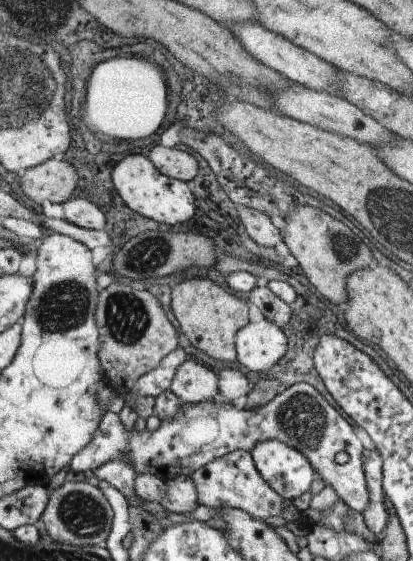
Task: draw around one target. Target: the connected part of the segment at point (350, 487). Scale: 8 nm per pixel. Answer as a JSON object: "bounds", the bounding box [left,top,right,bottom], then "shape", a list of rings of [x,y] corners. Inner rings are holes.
{"bounds":[70,383,368,513],"shape":[[[298,383],[275,396],[271,403],[253,410],[237,410],[231,403],[222,398],[213,401],[202,401],[201,403],[183,403],[180,414],[171,421],[162,421],[161,426],[154,432],[145,429],[138,432],[134,428],[129,429],[121,423],[120,416],[113,412],[105,413],[101,420],[101,427],[95,433],[95,437],[84,449],[73,458],[70,463],[73,472],[84,472],[91,475],[99,466],[105,462],[119,457],[127,457],[136,473],[150,473],[157,475],[163,480],[176,478],[178,475],[190,476],[198,469],[216,461],[217,458],[225,457],[227,454],[237,450],[251,453],[262,441],[279,439],[280,442],[288,443],[301,451],[316,472],[321,476],[325,486],[331,486],[337,495],[350,509],[359,513],[365,512],[368,506],[368,483],[365,480],[365,469],[363,466],[363,444],[353,432],[353,426],[319,394],[319,392],[308,383]]]}

